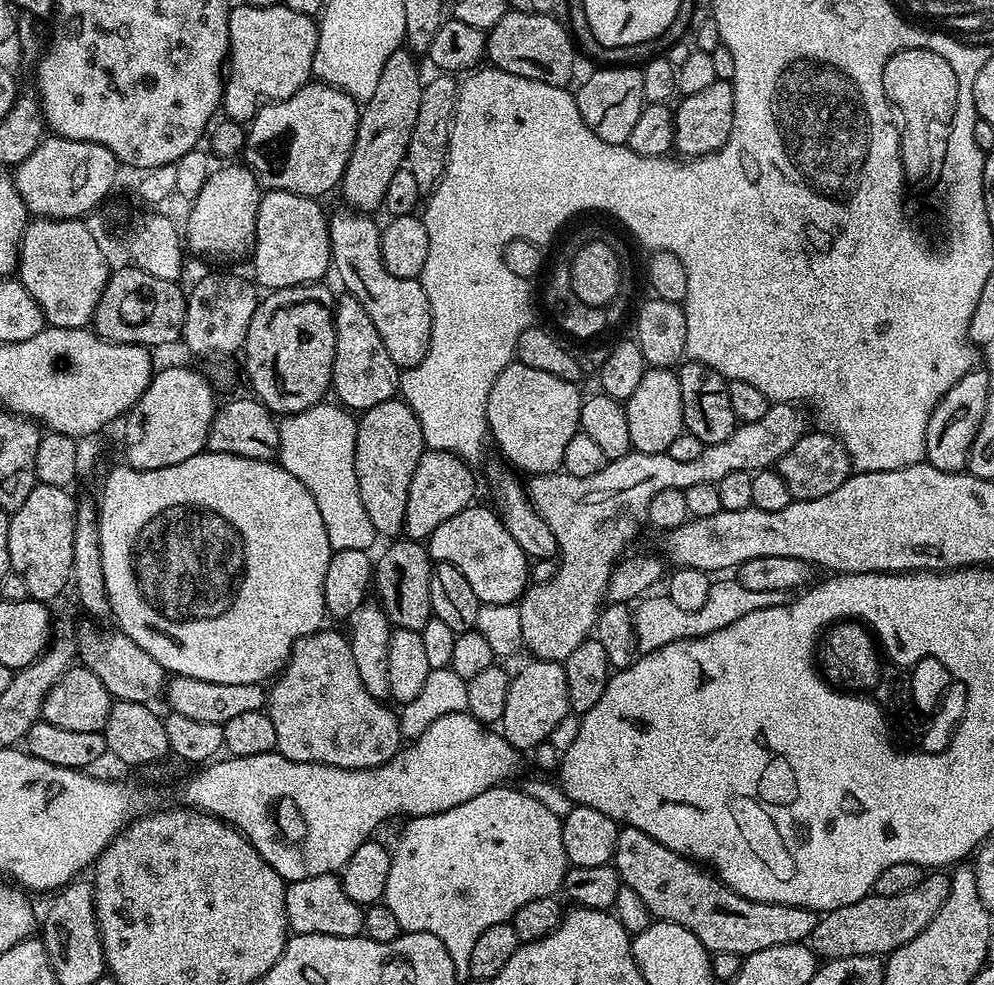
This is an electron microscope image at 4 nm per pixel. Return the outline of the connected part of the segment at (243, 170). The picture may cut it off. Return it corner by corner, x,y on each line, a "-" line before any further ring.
236,162
232,166
211,171
195,201
184,229
184,242
192,251
212,258
247,259
256,245
257,214
262,189
255,174
247,165

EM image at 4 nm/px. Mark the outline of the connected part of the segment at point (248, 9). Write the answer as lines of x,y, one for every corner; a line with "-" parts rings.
240,2
233,7
228,23
228,46
230,49
230,71
224,81
222,112
229,120
251,121
257,108
272,103
273,100
290,98
312,76
314,50
318,42
318,24
313,17
298,14
282,2
274,6
246,6

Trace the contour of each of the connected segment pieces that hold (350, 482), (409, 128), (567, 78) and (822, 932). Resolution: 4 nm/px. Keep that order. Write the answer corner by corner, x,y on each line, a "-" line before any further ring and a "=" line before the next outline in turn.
321,402
301,412
293,412
279,421
278,463
314,494
333,550
368,552
371,544
378,540
378,534
362,506
362,494
358,494
358,478
354,470
358,420
339,403
328,403
=
398,50
394,54
390,54
390,58
386,58
386,66
382,66
382,74
378,78
378,86
374,86
374,94
370,94
370,98
368,100
363,101
362,111
360,113
360,121
358,122
358,130
356,131
356,141
354,142
354,146
352,147
352,153
350,154
350,158
346,162
346,170
344,171
344,176
341,178
338,185
338,192
341,192
344,195
344,200
349,209
359,210
364,214
372,214
375,213
375,208
379,209
381,205
384,203
384,199
386,198
386,185
390,182
390,178
394,178
394,174
400,168
405,167
405,156
407,154
407,147
410,146
410,138
411,134
414,131
414,122
418,117
418,106
421,105
422,92
424,88
424,84
422,83
422,79
420,80
420,68
416,65
417,57
413,55
411,51
408,50
=
543,11
507,12
502,22
489,28
486,33
488,38
486,60
491,67
501,68
504,72
562,88
571,85
578,52
569,29
563,23
560,25
554,17
544,15
=
932,870
925,875
914,890
906,894
878,896
869,894
850,906
842,906
833,912
825,912
817,919
810,937
810,947
817,957
825,961
851,956
887,957
898,946
910,942
942,910
952,885
951,875
944,870

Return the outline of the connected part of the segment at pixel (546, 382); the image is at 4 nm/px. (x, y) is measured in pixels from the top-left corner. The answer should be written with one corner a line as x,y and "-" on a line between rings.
519,362
507,364
498,374
488,395
488,431
491,439
496,439
501,454
505,456
501,457
513,469
521,473
528,472
532,476
545,476
561,467
566,445
570,443
570,438
574,438
580,426
582,395
580,396
576,387
571,380
554,378
554,374
546,374
546,370
534,370

